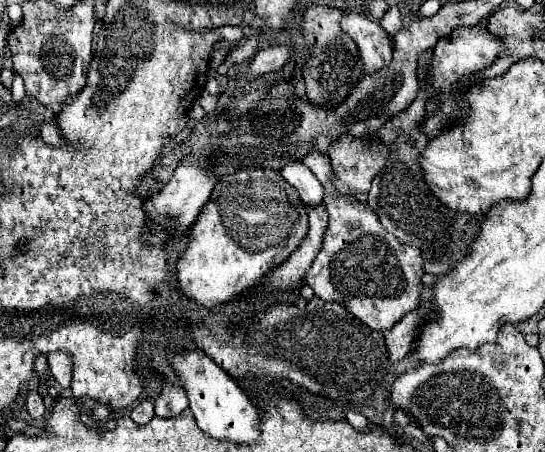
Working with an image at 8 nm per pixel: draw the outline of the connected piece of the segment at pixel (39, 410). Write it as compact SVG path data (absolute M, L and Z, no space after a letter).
M29 390L26 397L27 412L33 421L43 421L45 419L45 405L43 405L43 399L37 392L37 390Z

